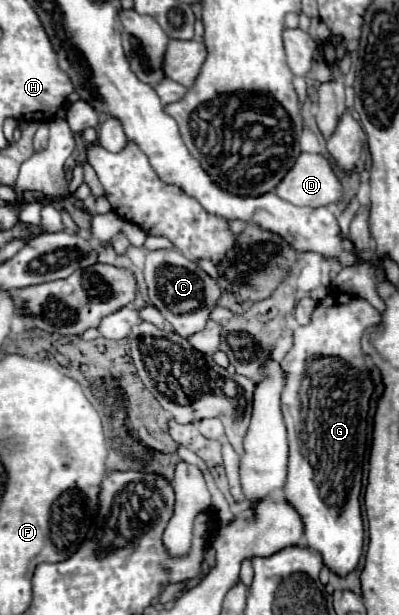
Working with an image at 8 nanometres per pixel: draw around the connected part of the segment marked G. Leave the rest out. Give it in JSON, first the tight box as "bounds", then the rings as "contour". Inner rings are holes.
{"bounds":[280,292,380,576],"contour":[[[332,292],[314,310],[310,324],[296,328],[294,348],[284,356],[280,368],[286,376],[282,390],[282,416],[288,428],[288,478],[282,488],[284,498],[300,514],[308,546],[320,552],[324,564],[338,576],[352,572],[360,560],[364,526],[360,512],[364,438],[368,426],[368,406],[372,396],[370,370],[364,366],[360,338],[368,326],[380,322],[380,312],[364,298]]]}

